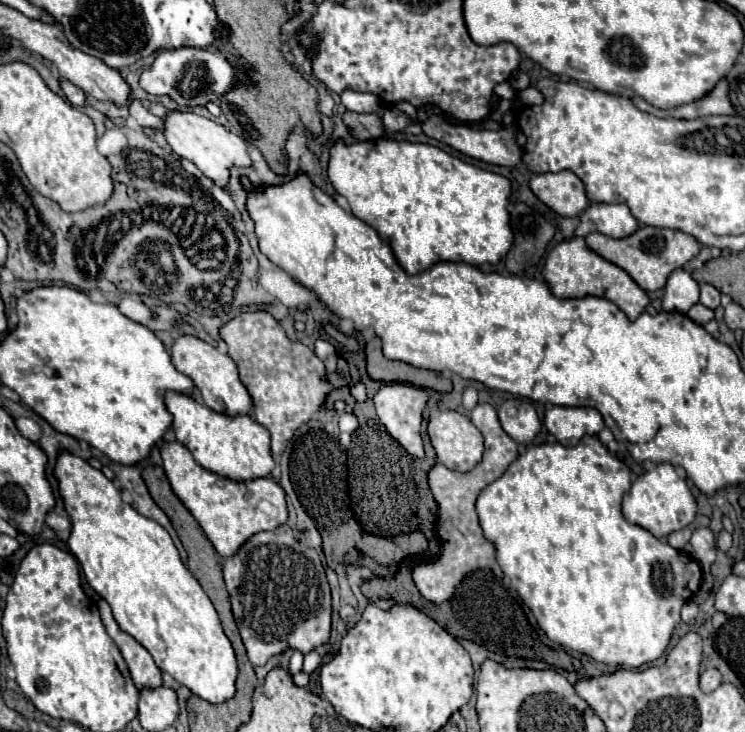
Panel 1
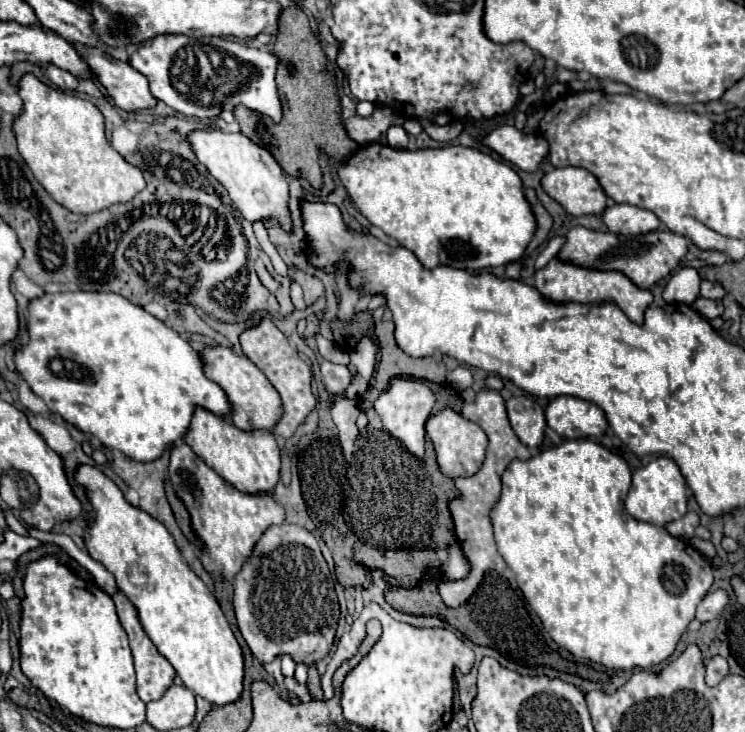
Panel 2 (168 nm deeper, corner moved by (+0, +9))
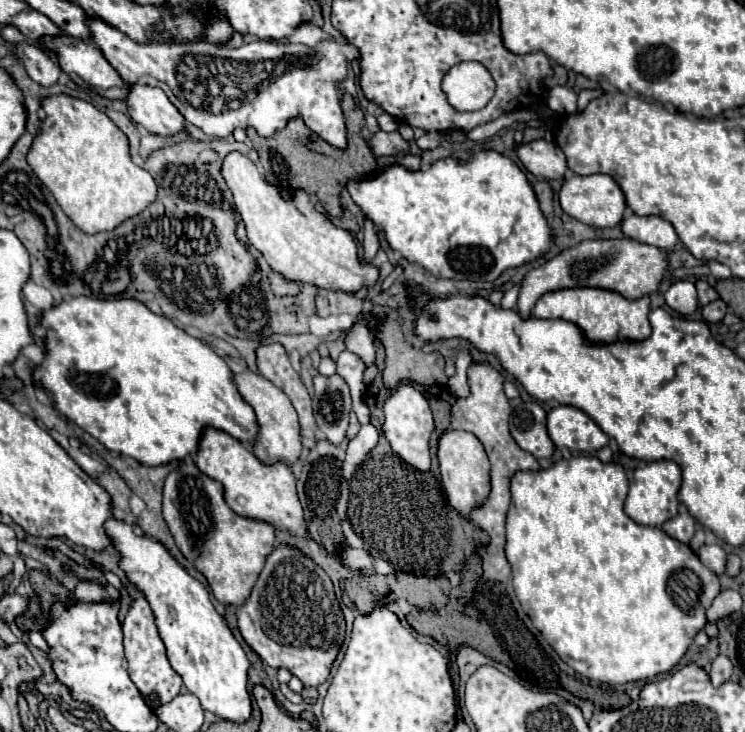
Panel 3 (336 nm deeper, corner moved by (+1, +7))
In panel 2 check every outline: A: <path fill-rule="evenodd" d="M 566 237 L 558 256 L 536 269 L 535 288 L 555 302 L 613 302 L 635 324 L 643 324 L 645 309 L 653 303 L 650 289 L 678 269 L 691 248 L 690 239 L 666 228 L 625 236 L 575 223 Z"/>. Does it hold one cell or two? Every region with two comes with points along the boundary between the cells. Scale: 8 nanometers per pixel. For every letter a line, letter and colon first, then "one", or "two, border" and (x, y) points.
A: two, border (558, 254), (565, 261), (577, 263), (585, 267), (622, 271), (637, 285), (649, 289)

